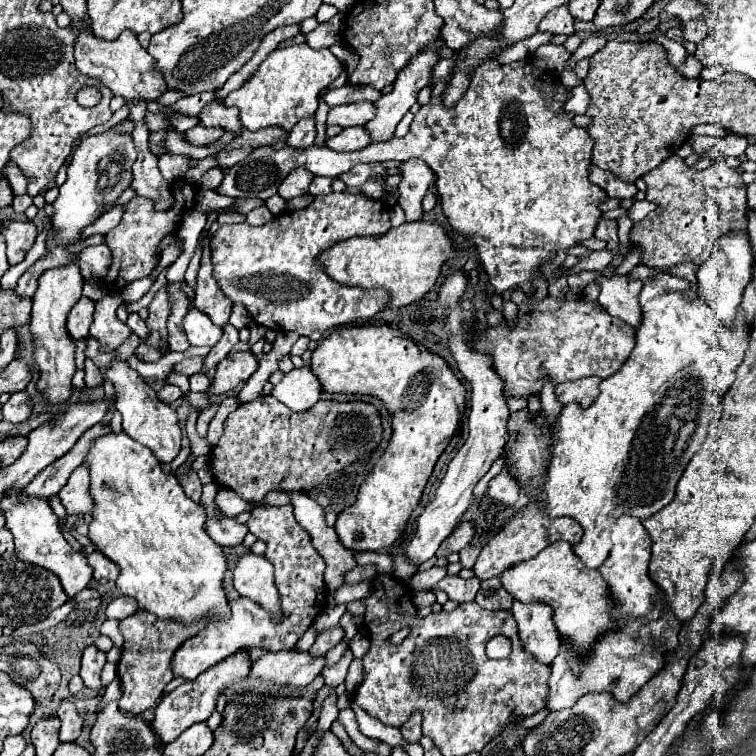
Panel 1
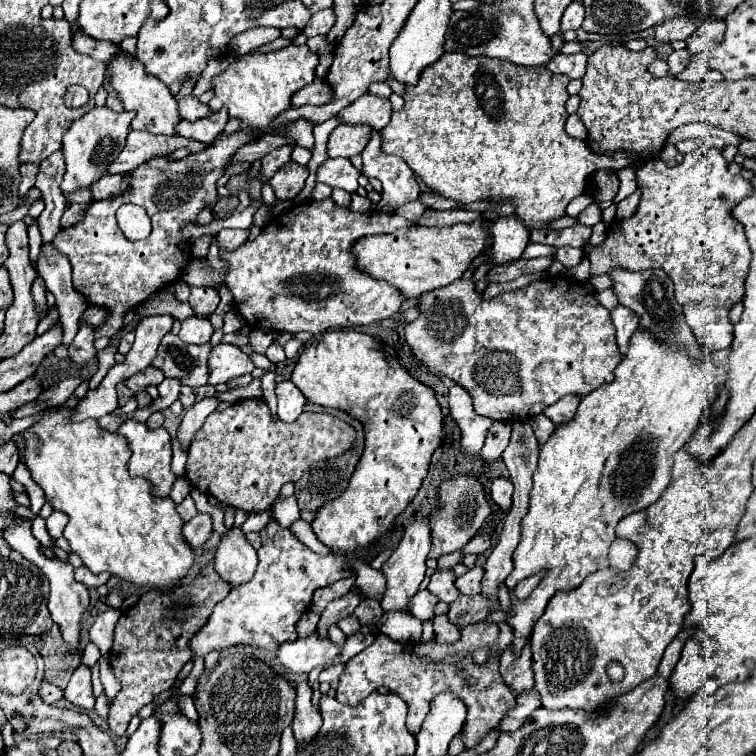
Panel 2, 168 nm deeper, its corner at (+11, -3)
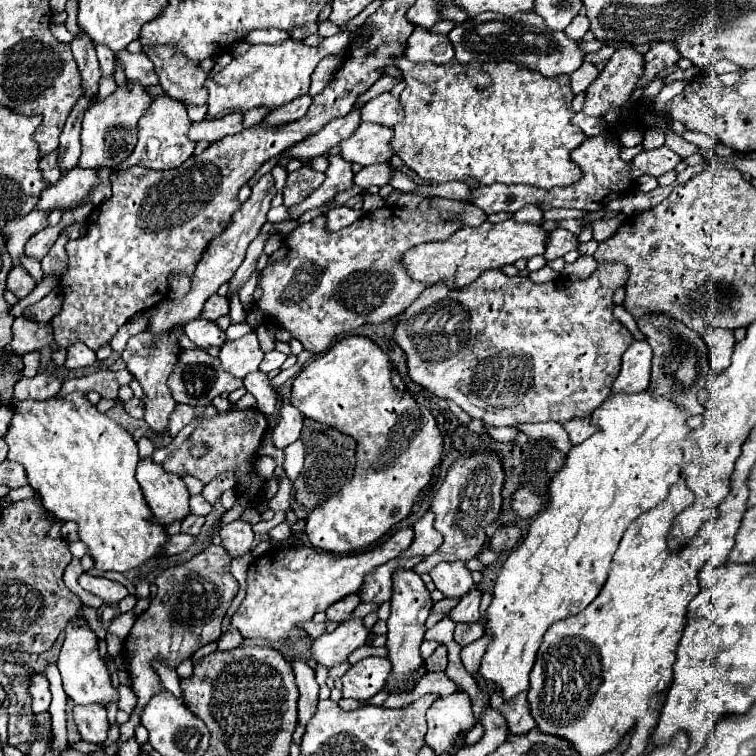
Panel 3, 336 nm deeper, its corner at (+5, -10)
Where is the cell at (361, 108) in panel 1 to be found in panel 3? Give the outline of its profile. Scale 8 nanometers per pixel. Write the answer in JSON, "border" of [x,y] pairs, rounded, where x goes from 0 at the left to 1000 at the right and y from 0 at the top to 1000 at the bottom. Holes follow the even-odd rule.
{"border":[[[517,122],[501,124],[499,130],[488,132],[478,143],[480,161],[496,161],[496,164],[520,169],[522,164],[530,161],[530,156],[533,156],[533,140],[530,140],[528,130],[522,130]]]}

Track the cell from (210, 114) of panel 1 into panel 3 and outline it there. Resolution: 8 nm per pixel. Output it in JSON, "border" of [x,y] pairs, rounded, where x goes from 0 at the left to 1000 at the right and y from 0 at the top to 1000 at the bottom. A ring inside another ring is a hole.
{"border":[[[216,58],[192,61],[189,69],[205,85],[205,95],[224,130],[242,130],[255,140],[269,140],[274,135],[274,98],[263,90],[263,82],[255,82],[237,66]]]}

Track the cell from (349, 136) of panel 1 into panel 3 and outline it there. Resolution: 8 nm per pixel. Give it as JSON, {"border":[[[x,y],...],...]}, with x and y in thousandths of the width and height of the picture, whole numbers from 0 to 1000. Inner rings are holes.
{"border":[[[478,161],[475,172],[470,172],[464,183],[448,190],[451,206],[459,214],[472,214],[478,220],[515,214],[520,206],[517,183],[520,183],[520,169]]]}

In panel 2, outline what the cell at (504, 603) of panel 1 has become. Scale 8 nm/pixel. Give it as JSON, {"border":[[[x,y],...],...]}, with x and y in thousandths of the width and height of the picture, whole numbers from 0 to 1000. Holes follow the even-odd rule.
{"border":[[[639,784],[631,787],[610,787],[604,795],[594,800],[591,816],[602,827],[620,827],[620,824],[634,824],[642,821],[649,808],[657,803],[657,798]]]}

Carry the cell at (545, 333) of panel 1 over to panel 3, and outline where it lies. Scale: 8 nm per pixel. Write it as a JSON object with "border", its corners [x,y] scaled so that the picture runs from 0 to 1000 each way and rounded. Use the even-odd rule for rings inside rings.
{"border":[[[792,347],[790,357],[774,370],[739,368],[739,370],[731,370],[724,376],[708,376],[692,365],[673,368],[663,357],[642,357],[628,373],[623,373],[620,378],[612,378],[612,381],[594,381],[594,378],[589,378],[589,373],[578,373],[573,378],[565,378],[562,386],[525,421],[520,447],[538,471],[541,500],[549,508],[567,516],[570,521],[599,529],[623,553],[634,553],[636,558],[642,558],[647,563],[681,563],[681,561],[692,561],[692,558],[726,558],[726,556],[747,561],[758,553],[782,550],[784,542],[790,542],[803,529],[803,524],[808,521],[808,505],[816,500],[819,487],[821,487],[821,471],[837,452],[835,439],[811,418],[811,407],[813,407],[811,389],[816,381],[827,378],[829,360],[832,360],[829,352],[821,347]]]}

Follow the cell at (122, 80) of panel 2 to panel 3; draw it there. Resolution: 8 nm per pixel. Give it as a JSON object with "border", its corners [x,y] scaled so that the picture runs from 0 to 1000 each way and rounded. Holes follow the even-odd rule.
{"border":[[[208,127],[202,130],[202,138],[197,140],[197,149],[189,152],[181,164],[183,187],[176,204],[152,220],[152,225],[165,225],[171,220],[192,220],[202,225],[226,225],[239,220],[258,198],[258,188],[247,183],[247,175],[253,169],[253,159],[247,153],[247,146],[239,135],[226,132],[224,127]]]}

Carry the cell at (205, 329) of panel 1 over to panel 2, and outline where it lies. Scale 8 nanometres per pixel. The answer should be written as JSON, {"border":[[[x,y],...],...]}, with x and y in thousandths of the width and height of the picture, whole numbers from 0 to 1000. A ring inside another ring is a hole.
{"border":[[[247,419],[239,425],[239,438],[237,438],[237,448],[245,454],[255,454],[255,456],[269,456],[276,454],[282,443],[282,433],[276,427],[276,422],[266,422],[266,419]]]}

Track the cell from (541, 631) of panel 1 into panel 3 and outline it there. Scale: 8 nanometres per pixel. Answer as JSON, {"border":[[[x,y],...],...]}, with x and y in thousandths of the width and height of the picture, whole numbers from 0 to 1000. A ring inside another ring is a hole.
{"border":[[[649,918],[649,934],[671,952],[676,971],[697,971],[708,963],[708,952],[697,939],[697,918],[687,918],[681,929],[665,929],[660,918]]]}

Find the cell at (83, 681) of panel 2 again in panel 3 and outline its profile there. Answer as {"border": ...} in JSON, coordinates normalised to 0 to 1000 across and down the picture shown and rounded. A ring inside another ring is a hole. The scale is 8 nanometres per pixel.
{"border":[[[99,934],[97,950],[112,981],[136,984],[142,979],[144,955],[139,934]]]}

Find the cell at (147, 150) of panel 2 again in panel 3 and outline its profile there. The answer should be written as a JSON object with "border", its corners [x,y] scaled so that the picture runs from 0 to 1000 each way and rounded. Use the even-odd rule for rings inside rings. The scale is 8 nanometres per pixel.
{"border":[[[102,217],[89,230],[83,230],[78,235],[78,241],[73,241],[62,251],[57,251],[49,275],[54,275],[54,278],[73,278],[73,275],[83,278],[94,267],[110,265],[123,243],[128,243],[128,228],[107,222]]]}

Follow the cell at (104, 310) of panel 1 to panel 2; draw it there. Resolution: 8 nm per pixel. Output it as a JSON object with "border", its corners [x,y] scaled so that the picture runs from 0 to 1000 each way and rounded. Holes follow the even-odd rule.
{"border":[[[110,427],[102,446],[97,448],[94,459],[91,459],[91,472],[99,480],[115,480],[120,475],[126,475],[128,462],[126,462],[126,433],[118,427]]]}

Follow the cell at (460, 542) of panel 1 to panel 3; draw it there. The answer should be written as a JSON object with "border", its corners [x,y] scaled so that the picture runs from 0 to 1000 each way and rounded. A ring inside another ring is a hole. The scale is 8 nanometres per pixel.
{"border":[[[626,598],[623,603],[604,606],[594,616],[591,630],[570,664],[570,675],[578,683],[575,701],[589,712],[589,717],[578,730],[565,735],[554,749],[546,751],[554,762],[565,759],[581,743],[623,741],[634,733],[639,717],[644,714],[644,696],[663,677],[665,638],[668,638],[668,622],[665,608],[657,598]]]}

